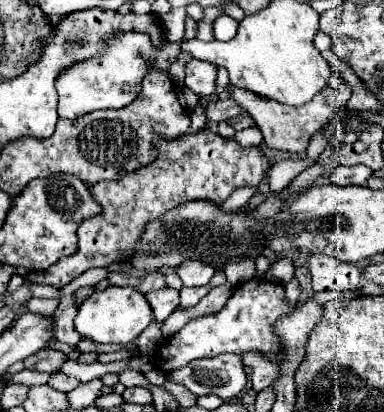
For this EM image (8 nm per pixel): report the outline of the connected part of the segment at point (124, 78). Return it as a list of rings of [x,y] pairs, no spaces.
[[[120,31],[112,37],[106,37],[106,41],[108,43],[100,57],[78,61],[76,65],[64,69],[60,77],[56,77],[58,115],[62,119],[76,119],[98,109],[120,109],[132,103],[140,93],[142,79],[150,71],[168,73],[168,65],[172,65],[180,53],[178,43],[164,43],[160,47],[154,47],[150,37],[140,31]]]

